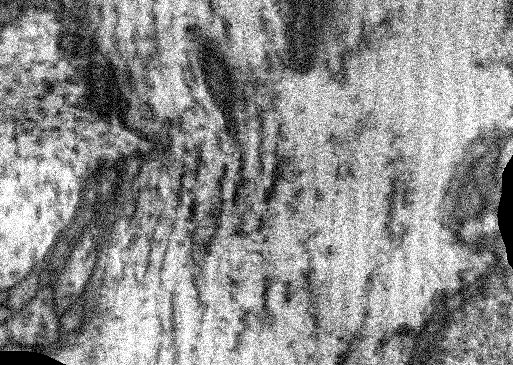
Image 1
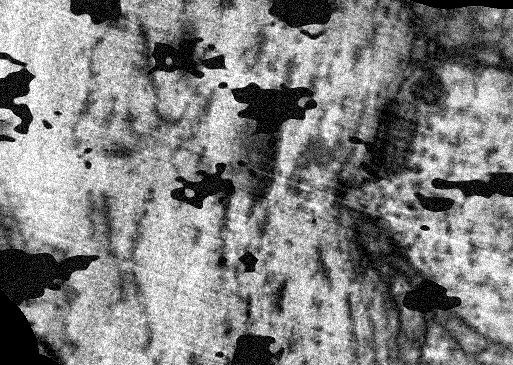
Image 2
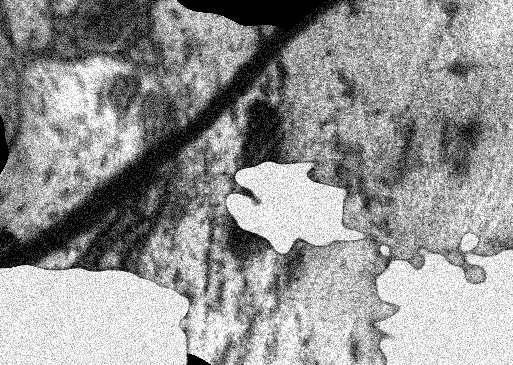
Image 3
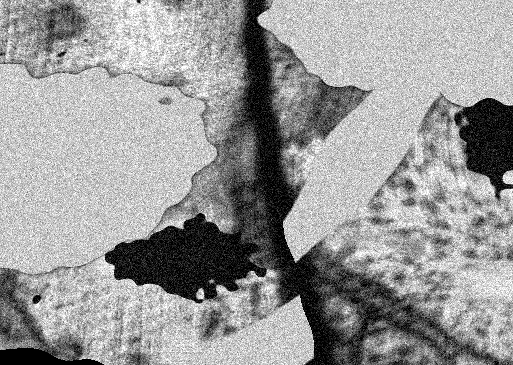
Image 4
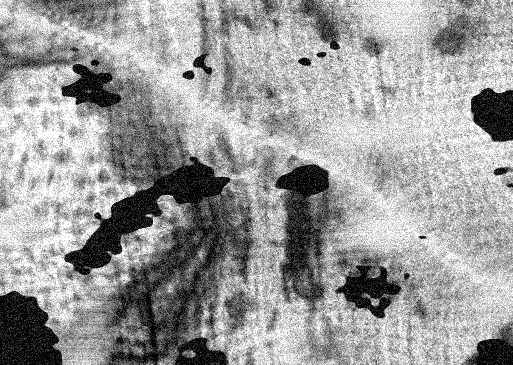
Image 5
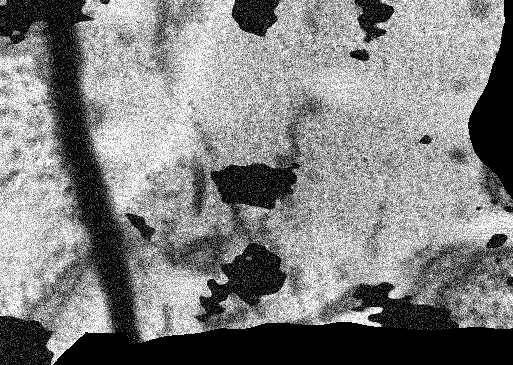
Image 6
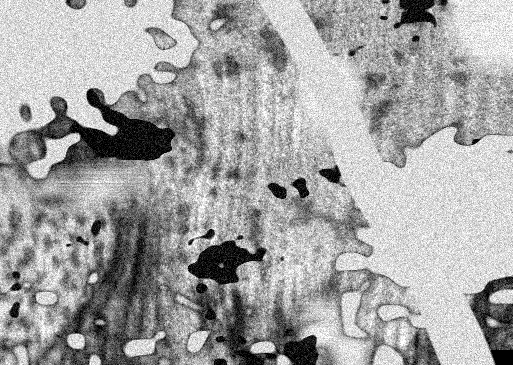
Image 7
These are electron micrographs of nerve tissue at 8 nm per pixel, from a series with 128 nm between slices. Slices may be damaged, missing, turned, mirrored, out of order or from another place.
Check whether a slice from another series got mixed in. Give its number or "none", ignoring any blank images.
none

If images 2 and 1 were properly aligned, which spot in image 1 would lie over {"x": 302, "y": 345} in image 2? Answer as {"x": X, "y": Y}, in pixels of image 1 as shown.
{"x": 173, "y": 308}

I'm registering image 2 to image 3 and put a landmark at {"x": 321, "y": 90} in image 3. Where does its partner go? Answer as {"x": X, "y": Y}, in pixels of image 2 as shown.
{"x": 206, "y": 111}

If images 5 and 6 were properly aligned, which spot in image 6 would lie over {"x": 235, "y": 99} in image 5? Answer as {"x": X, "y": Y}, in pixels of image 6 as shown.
{"x": 149, "y": 74}

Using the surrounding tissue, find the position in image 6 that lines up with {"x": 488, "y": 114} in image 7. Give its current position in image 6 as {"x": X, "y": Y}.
{"x": 428, "y": 91}

